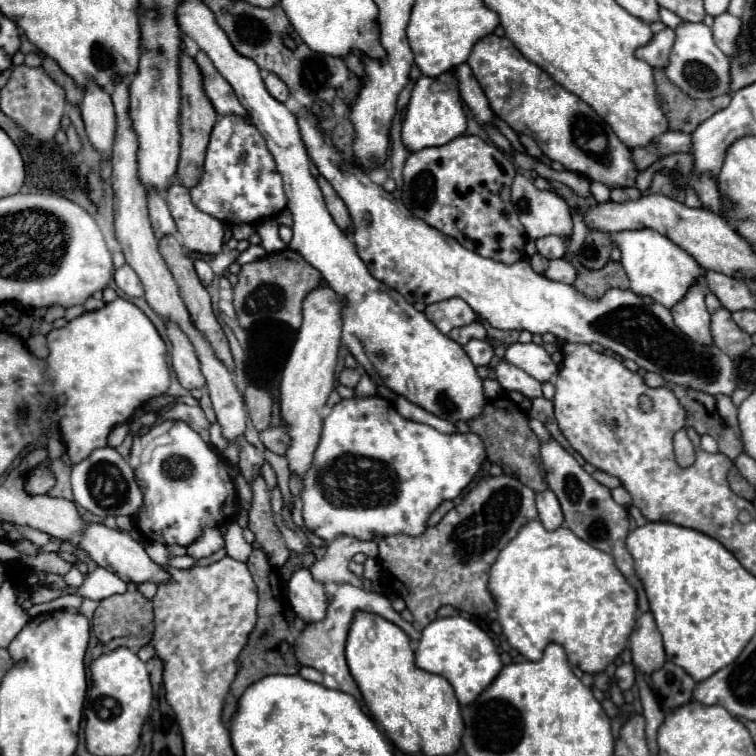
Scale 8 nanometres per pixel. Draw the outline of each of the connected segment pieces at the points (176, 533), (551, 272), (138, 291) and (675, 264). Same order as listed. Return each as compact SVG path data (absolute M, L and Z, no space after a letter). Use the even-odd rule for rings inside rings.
M168 419L154 426L144 436L134 437L134 444L129 458L133 461L132 469L134 470L136 482L144 492L144 506L136 514L136 526L138 526L138 530L142 532L142 536L146 540L162 542L166 546L170 546L170 544L190 546L202 534L204 528L220 526L236 514L236 494L234 494L232 478L228 476L226 464L214 452L214 448L208 446L208 442L204 442L200 438L200 434L194 432L188 424L184 424L180 420L174 422L174 420ZM171 453L174 453L174 458L172 458L174 464L168 466L168 470L164 466L163 470L163 464L172 456Z
M558 258L558 260L550 260L544 276L550 278L550 280L564 282L564 284L574 284L578 270L572 264L568 264L564 258Z
M124 264L122 268L116 270L114 274L114 280L118 284L118 288L122 292L126 292L130 298L136 298L136 296L144 296L144 288L142 288L142 282L138 278L138 274L128 266Z
M624 230L616 232L612 238L622 254L620 264L630 280L630 290L638 296L650 296L654 302L672 308L678 300L684 298L688 286L700 278L702 270L698 262L656 230Z

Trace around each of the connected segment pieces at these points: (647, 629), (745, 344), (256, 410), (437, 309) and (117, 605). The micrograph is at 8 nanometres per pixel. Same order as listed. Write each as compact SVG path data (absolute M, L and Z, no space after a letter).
M644 612L638 616L634 632L630 634L630 650L632 650L632 662L640 672L652 674L654 670L662 668L666 656L662 636L656 628L652 612Z
M718 308L716 312L712 312L710 334L712 334L714 344L722 352L726 352L730 358L738 358L752 346L750 334L746 334L744 330L740 330L736 326L736 322L732 320L732 316L726 308Z
M248 386L246 388L246 406L252 418L252 424L256 430L266 430L270 426L270 418L272 418L272 396L268 390L256 388L256 386Z
M450 298L430 304L426 306L424 314L442 334L448 334L452 328L466 326L478 320L478 314L462 298Z
M128 586L126 594L114 594L110 598L100 600L94 618L92 618L92 630L96 638L108 646L110 650L116 650L120 646L126 646L130 650L140 650L152 640L154 634L154 612L152 612L152 602L144 598L136 586Z

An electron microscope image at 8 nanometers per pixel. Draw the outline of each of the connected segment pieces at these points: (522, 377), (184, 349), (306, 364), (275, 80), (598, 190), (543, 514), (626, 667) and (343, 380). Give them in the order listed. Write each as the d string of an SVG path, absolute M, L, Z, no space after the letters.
M504 360L496 366L496 380L508 392L514 390L514 392L520 392L528 398L542 396L542 384L536 378L532 378L524 370L520 370L520 368L504 362Z
M166 322L166 326L168 326L168 338L172 342L172 368L180 380L180 384L186 390L202 388L206 380L202 376L200 362L196 358L192 342L176 324Z
M322 280L302 302L302 326L294 340L292 352L286 360L282 382L280 382L280 414L284 424L288 426L288 434L292 444L286 452L290 472L304 476L306 470L312 466L314 450L320 442L322 432L322 416L320 410L324 408L330 392L334 390L334 370L338 362L338 348L340 348L340 332L342 332L342 308L346 302Z
M266 74L264 84L266 84L266 90L270 92L270 96L272 96L272 98L276 98L278 102L286 102L286 100L288 100L290 92L288 92L286 84L284 84L276 74Z
M592 182L592 184L590 184L590 194L592 194L596 200L600 200L600 202L610 200L610 188L604 186L602 182Z
M552 490L538 492L536 494L536 506L538 506L540 522L544 524L546 530L556 530L562 526L562 522L564 522L562 508L560 508L560 502Z
M620 664L614 672L616 676L616 684L620 686L620 690L630 690L630 686L634 684L634 666L632 664Z
M346 368L346 370L342 370L342 374L340 374L338 380L340 380L340 384L344 384L348 388L354 388L358 384L358 380L360 380L360 372Z

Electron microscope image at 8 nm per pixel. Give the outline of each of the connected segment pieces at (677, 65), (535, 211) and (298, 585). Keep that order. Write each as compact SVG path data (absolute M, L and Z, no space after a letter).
M680 22L674 28L674 46L670 52L670 64L666 76L692 98L716 98L730 92L730 60L718 50L712 40L710 28L704 22Z
M516 174L512 182L512 202L530 238L536 240L550 234L568 238L572 234L568 204L554 192L538 190L534 182L522 174Z
M300 568L292 574L288 582L288 600L306 624L322 620L328 608L324 586L312 578L308 568Z

